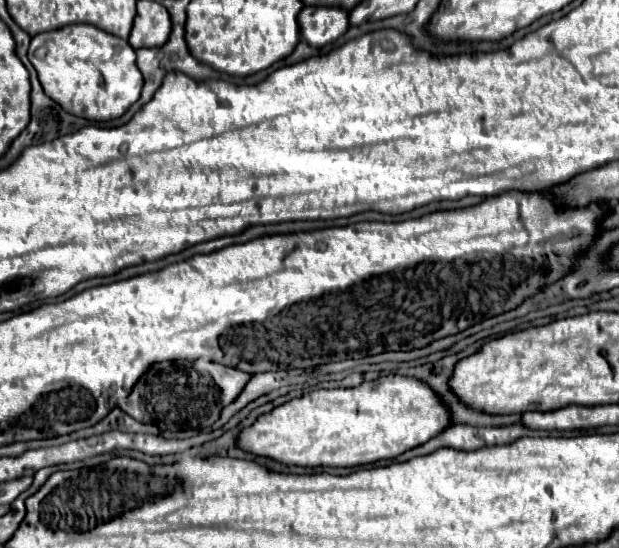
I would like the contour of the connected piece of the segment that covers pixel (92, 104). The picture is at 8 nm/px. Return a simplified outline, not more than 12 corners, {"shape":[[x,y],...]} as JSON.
{"shape":[[88,23],[28,59],[70,115],[116,119],[142,91],[130,43]]}

